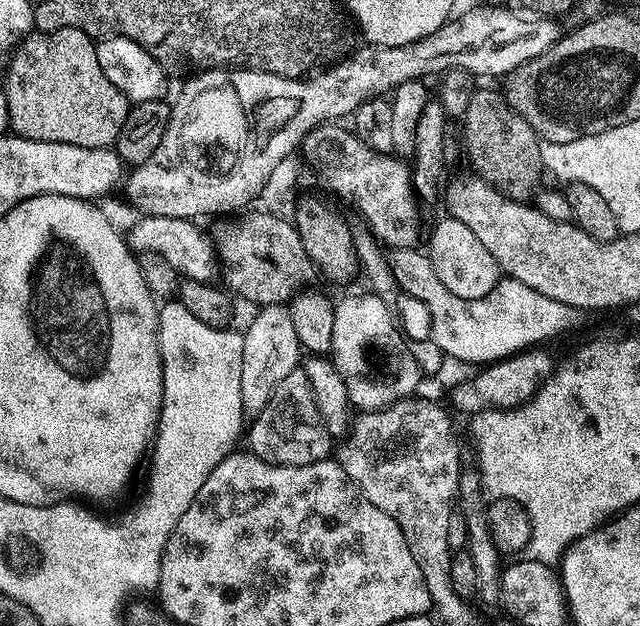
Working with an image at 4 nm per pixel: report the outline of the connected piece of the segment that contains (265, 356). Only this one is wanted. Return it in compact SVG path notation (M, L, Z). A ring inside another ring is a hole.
M277 303L255 310L254 320L241 332L244 341L244 361L240 365L240 397L242 414L246 417L259 415L268 405L268 397L288 373L299 370L300 344L296 337L296 328L292 325L289 306Z

